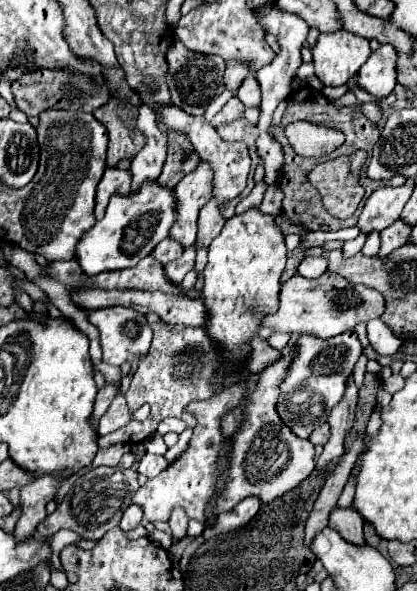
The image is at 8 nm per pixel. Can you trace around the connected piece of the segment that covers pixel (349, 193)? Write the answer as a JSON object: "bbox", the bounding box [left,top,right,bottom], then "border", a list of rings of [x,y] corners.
{"bbox":[309,150,365,218],"border":[[[355,150],[347,156],[321,162],[309,172],[309,182],[319,190],[325,210],[336,218],[350,218],[364,196],[364,188],[357,184],[357,174],[365,156]]]}

